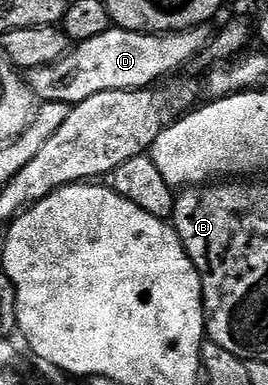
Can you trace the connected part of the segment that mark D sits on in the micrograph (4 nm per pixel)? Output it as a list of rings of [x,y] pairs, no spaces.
[[[204,24],[191,30],[176,30],[173,34],[142,34],[112,28],[68,49],[53,64],[26,71],[25,81],[40,103],[60,102],[69,108],[81,100],[89,100],[89,96],[97,96],[97,92],[145,90],[171,76],[166,74],[181,69],[198,54],[202,55],[213,38],[211,28]]]

